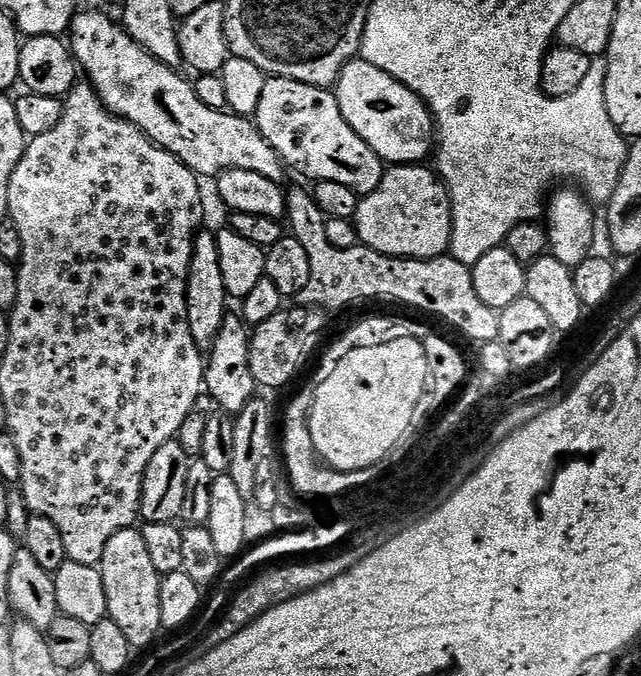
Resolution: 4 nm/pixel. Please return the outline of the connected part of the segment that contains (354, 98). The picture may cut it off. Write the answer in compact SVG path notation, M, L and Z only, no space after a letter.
M353 58L340 69L334 85L342 118L388 166L416 166L429 159L434 144L434 122L423 100L404 84L363 58Z

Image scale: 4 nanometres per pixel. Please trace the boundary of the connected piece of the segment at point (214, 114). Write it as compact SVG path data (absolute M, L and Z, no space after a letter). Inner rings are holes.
M81 10L73 17L70 25L70 51L79 67L86 75L87 83L96 91L101 105L114 116L130 122L138 130L142 130L152 139L153 144L165 148L174 158L181 160L197 177L215 178L221 172L230 170L246 170L254 174L262 174L275 182L283 181L286 165L280 155L270 147L266 138L257 130L251 119L237 116L227 110L211 109L198 98L193 85L184 81L179 71L168 68L151 56L145 48L135 44L128 33L115 19L103 16L100 12Z

